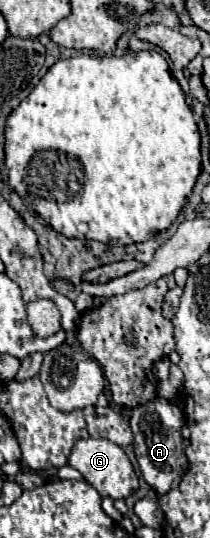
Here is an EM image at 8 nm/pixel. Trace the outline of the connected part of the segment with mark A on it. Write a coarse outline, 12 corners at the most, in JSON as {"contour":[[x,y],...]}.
{"contour":[[160,396],[132,410],[134,454],[158,496],[188,462],[182,410]]}

